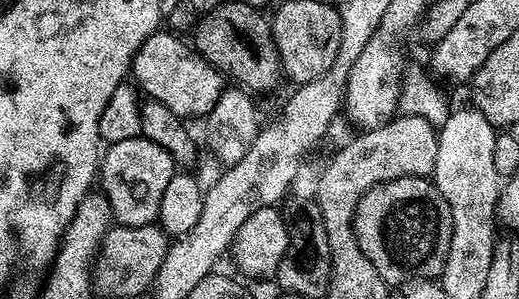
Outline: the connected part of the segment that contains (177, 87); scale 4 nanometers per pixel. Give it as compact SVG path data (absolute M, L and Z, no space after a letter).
M158 30L153 32L139 46L139 50L133 59L131 69L132 79L136 87L148 99L155 102L163 102L167 110L182 118L198 116L204 118L219 102L221 93L227 87L226 77L213 68L201 55L198 55L192 47L180 35L169 30Z

